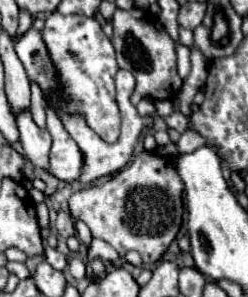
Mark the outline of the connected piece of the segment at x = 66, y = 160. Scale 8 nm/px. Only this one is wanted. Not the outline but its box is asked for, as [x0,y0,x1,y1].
[44,107,84,183]

